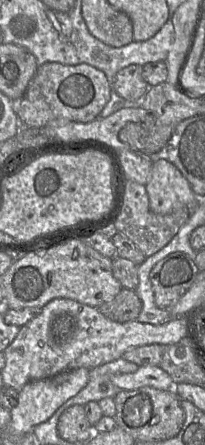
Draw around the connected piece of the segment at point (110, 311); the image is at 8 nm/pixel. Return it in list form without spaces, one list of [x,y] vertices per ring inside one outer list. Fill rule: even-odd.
[[[122,288],[111,300],[102,303],[97,310],[111,321],[124,323],[137,320],[142,302],[135,290]]]

